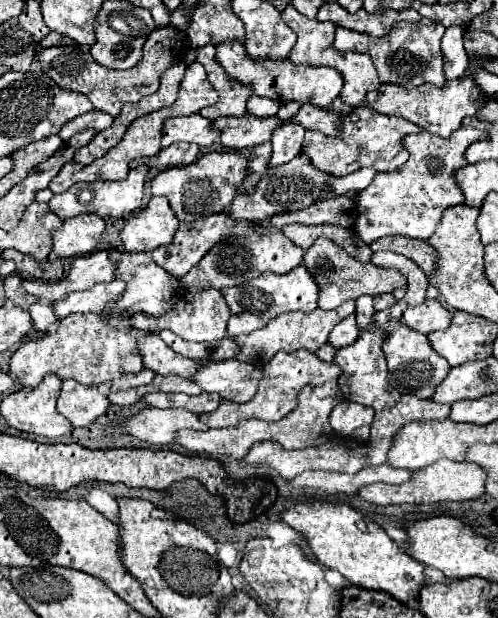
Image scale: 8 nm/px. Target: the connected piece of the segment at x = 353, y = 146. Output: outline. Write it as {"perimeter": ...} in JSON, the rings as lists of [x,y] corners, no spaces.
{"perimeter":[[[356,107],[346,113],[340,121],[336,135],[324,135],[320,131],[306,131],[302,153],[310,157],[312,165],[330,175],[348,175],[358,171],[360,167],[374,167],[376,171],[396,171],[402,163],[406,163],[408,153],[402,147],[402,137],[408,133],[418,133],[418,125],[402,119],[388,117],[372,107]]]}

